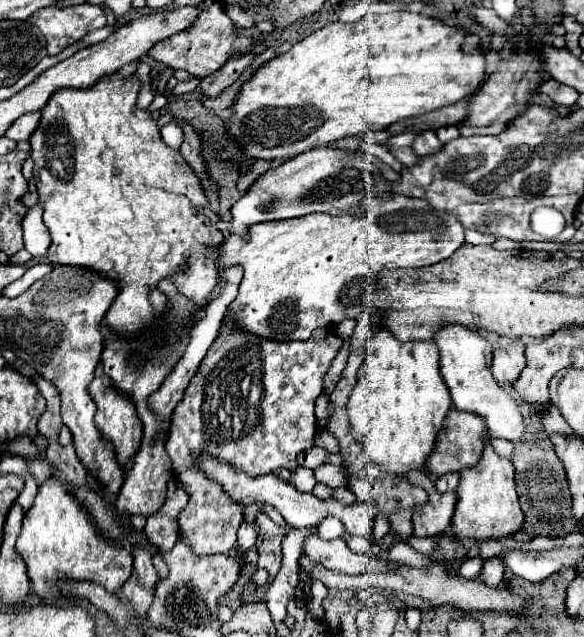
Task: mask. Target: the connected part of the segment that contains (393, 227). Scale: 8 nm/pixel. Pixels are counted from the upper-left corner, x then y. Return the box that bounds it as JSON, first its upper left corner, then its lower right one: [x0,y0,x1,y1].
[220,194,464,340]

